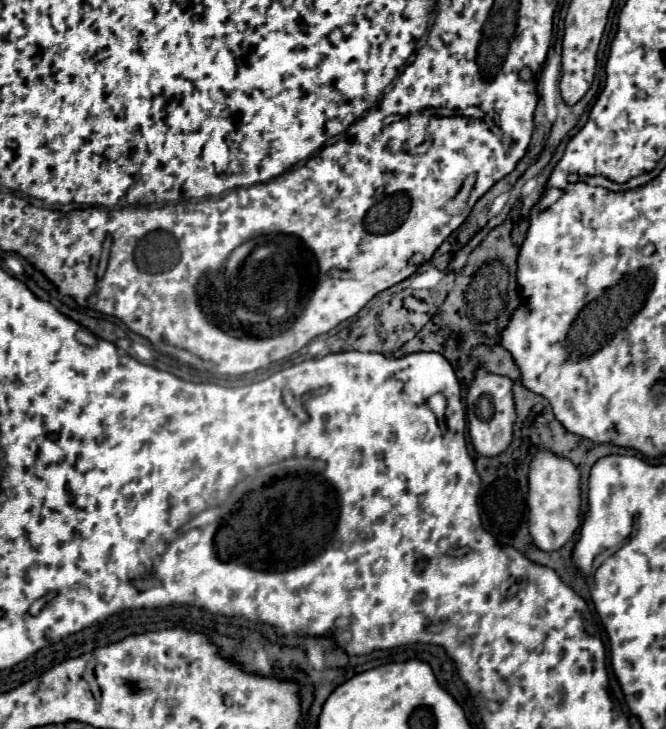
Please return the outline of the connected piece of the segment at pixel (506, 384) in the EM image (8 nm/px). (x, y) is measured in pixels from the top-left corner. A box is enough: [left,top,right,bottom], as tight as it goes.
[466,372,516,456]

